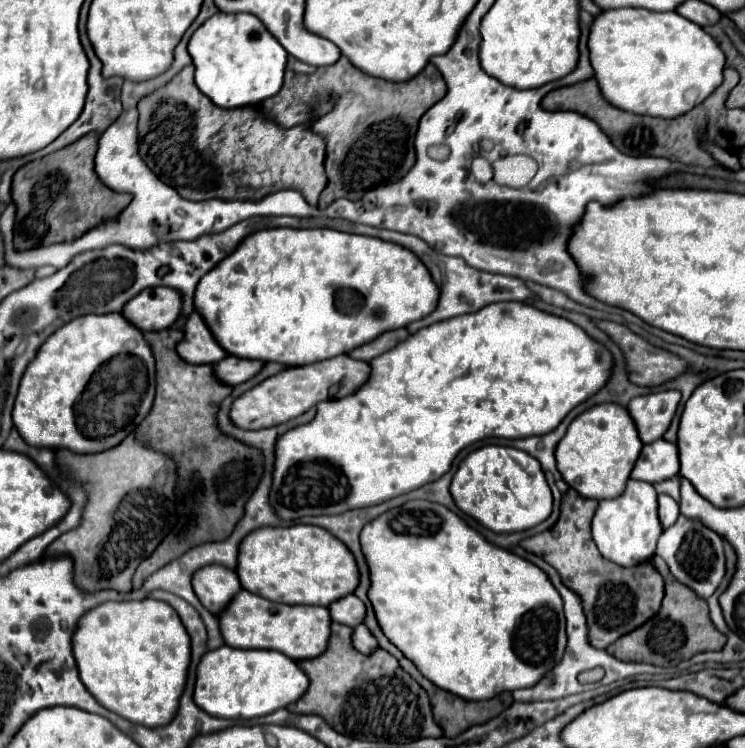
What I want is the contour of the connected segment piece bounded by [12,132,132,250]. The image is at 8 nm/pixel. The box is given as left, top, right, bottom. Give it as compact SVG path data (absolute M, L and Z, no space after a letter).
M88 132L74 144L24 164L14 174L12 200L18 206L14 228L16 250L28 250L42 244L72 242L96 224L108 218L116 218L130 204L130 194L110 190L94 172L98 138L98 132Z

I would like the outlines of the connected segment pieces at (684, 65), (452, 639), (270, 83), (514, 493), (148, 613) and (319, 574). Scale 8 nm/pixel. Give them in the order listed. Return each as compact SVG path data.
M646 8L604 10L594 16L590 24L588 50L590 64L594 68L594 78L598 80L604 98L616 108L634 114L662 118L680 116L682 112L692 110L704 98L708 98L708 94L718 88L718 82L722 82L724 52L710 34L706 34L698 24L678 16L676 12L650 12Z
M410 500L404 506L388 510L382 516L378 516L376 520L368 522L362 528L360 544L362 544L362 552L366 558L368 570L370 570L368 598L372 602L372 608L374 608L374 614L376 614L376 620L380 624L382 632L436 686L440 686L460 698L466 698L466 700L488 700L488 698L494 698L502 690L530 688L562 658L562 652L566 650L566 618L562 612L562 598L558 596L556 588L550 584L548 576L532 562L484 540L484 536L480 532L470 528L460 516L456 516L448 508L428 502L428 500Z
M216 12L210 16L190 38L188 52L194 60L196 66L196 84L198 88L214 100L220 108L238 108L238 106L250 106L258 104L264 98L274 96L282 88L282 78L284 78L284 68L286 68L286 58L288 52L282 48L282 44L266 30L266 26L254 18L252 14L226 14L226 12Z
M482 446L470 452L452 478L450 494L464 514L498 534L530 530L552 512L552 492L540 462L528 452L510 446Z
M154 598L104 602L78 620L72 646L82 684L104 708L130 722L146 726L166 724L166 720L174 716L174 708L178 708L178 696L182 696L190 666L190 636L170 604Z
M296 524L288 528L256 528L238 550L236 574L244 590L280 604L328 606L358 586L358 566L352 552L320 526Z

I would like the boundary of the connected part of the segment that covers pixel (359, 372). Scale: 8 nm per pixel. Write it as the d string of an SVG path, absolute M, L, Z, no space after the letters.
M346 354L330 358L330 360L298 366L298 368L288 368L288 370L264 380L262 384L254 386L244 396L240 396L232 406L230 418L240 428L278 426L282 422L288 422L288 420L304 414L306 410L310 410L312 406L316 406L322 400L338 400L338 398L354 394L356 390L360 390L366 384L368 376L370 376L370 364L362 362L362 360L354 360Z

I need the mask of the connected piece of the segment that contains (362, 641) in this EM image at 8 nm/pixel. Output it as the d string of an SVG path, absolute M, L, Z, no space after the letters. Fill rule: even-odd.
M358 624L352 630L352 646L362 654L370 654L378 646L378 642L374 642L374 636L370 636L370 630L364 624Z

